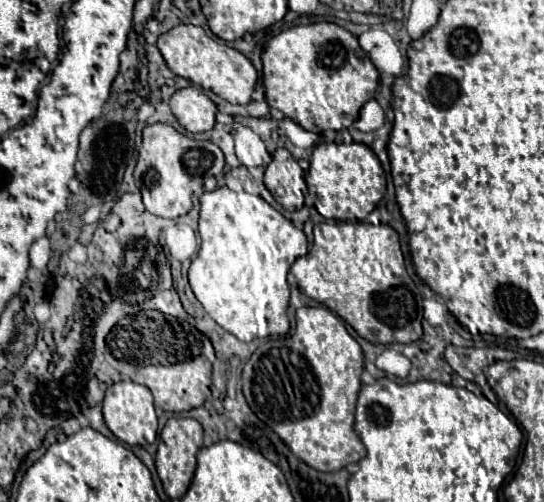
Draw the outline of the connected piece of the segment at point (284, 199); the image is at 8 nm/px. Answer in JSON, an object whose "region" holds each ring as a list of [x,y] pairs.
{"region":[[[285,147],[273,153],[273,161],[265,169],[265,187],[287,211],[303,207],[303,195],[307,191],[305,173]]]}

